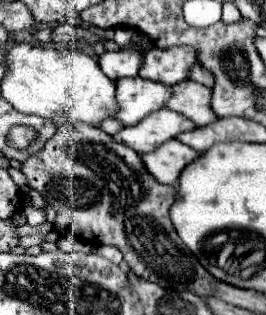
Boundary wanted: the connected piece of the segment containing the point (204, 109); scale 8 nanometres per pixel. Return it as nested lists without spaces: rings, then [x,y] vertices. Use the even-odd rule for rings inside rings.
[[[184,80],[174,86],[174,96],[168,100],[166,108],[184,114],[196,126],[208,126],[218,118],[210,108],[210,98],[212,98],[210,88],[194,80]]]

